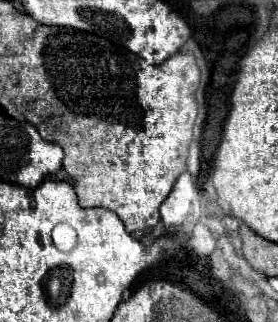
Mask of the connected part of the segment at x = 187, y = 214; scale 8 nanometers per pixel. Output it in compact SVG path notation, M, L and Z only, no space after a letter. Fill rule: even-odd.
M182 173L178 177L172 193L168 199L160 205L160 221L166 229L176 225L194 225L200 219L202 205L200 205L200 193L190 177L190 173Z

